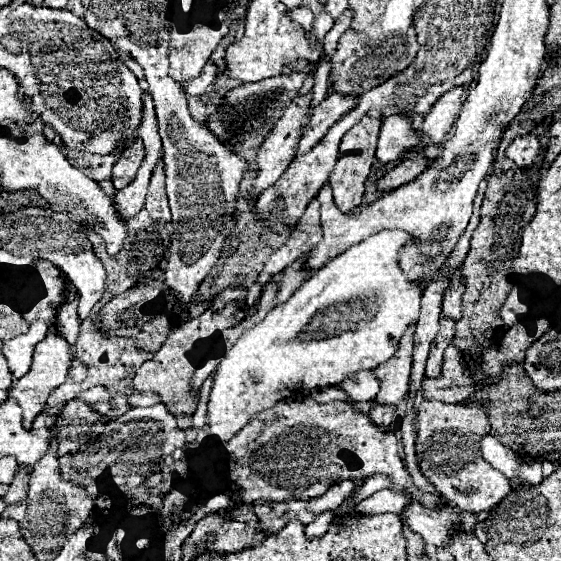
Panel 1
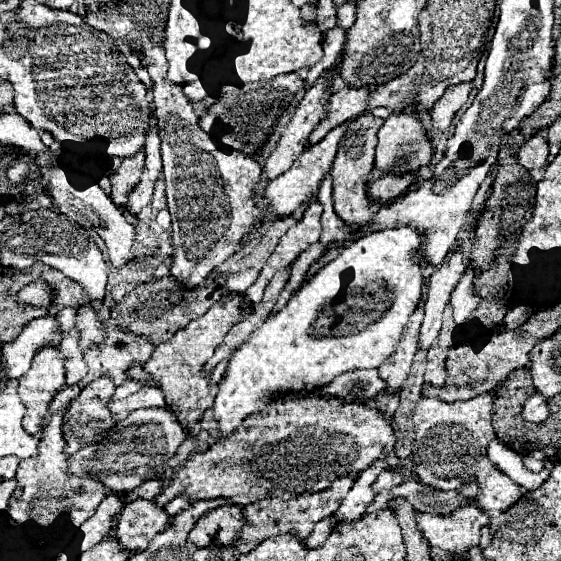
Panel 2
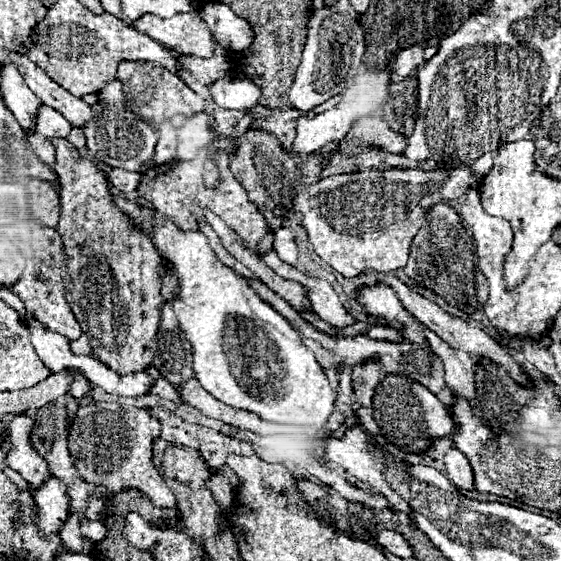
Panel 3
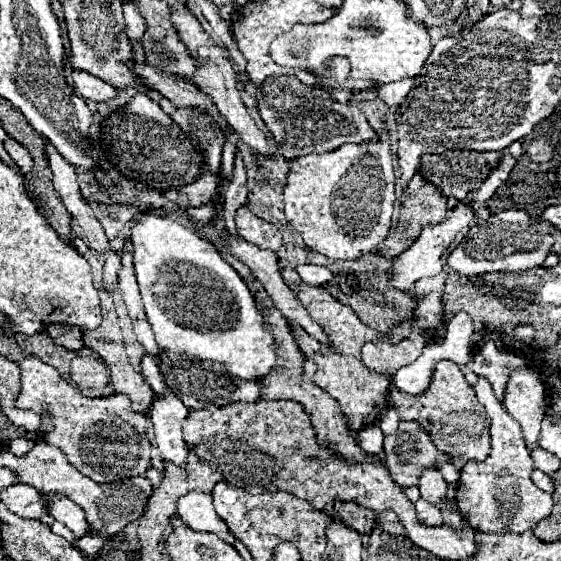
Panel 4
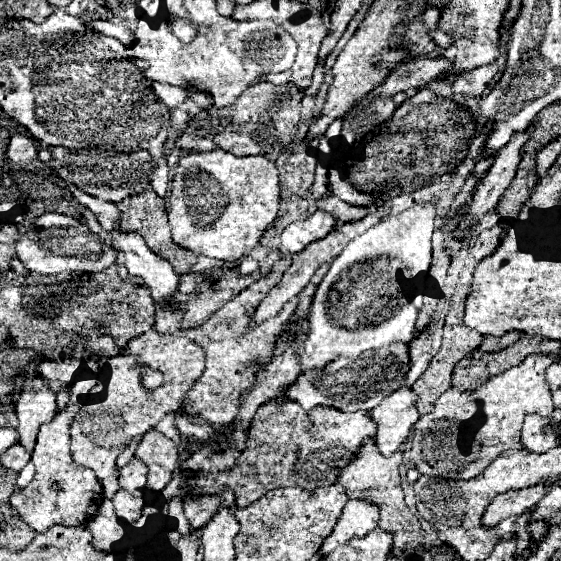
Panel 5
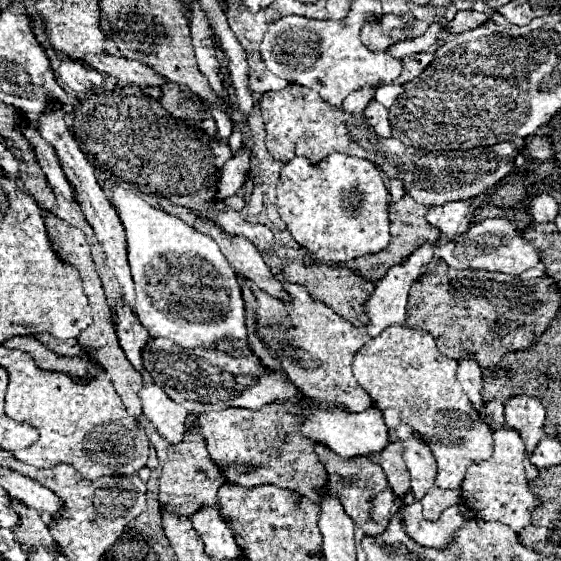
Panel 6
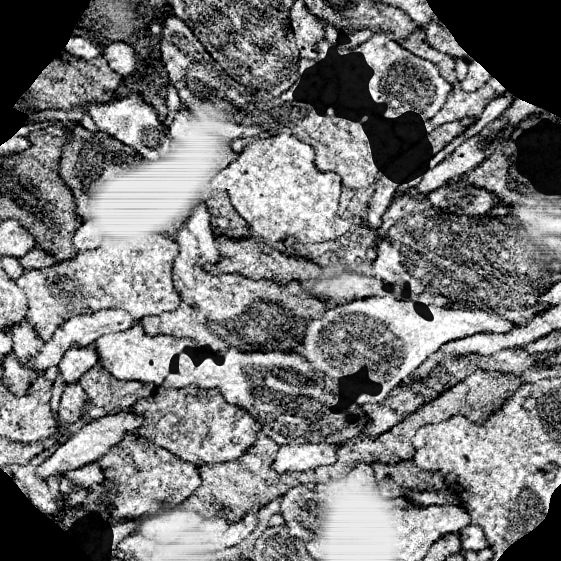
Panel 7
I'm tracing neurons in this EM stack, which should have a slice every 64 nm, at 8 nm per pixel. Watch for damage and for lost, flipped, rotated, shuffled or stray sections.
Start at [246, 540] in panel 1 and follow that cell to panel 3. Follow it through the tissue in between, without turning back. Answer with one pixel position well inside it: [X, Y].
[43, 202]

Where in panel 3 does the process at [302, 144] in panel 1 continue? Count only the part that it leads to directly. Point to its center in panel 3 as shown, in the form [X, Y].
[459, 369]

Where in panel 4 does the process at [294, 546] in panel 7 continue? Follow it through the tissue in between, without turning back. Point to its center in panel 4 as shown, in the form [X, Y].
[109, 507]

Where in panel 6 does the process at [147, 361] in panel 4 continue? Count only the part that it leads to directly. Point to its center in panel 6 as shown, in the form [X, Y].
[132, 337]

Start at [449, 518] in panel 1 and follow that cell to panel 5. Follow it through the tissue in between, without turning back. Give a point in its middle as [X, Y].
[512, 504]

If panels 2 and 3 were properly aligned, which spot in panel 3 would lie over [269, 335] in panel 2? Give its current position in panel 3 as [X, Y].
[227, 266]

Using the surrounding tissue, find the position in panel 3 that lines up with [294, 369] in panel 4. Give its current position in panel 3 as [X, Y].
[193, 262]

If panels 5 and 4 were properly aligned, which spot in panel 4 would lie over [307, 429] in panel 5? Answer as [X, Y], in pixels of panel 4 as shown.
[253, 429]

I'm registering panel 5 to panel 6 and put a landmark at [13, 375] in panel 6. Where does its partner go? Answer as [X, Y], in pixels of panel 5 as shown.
[547, 375]

